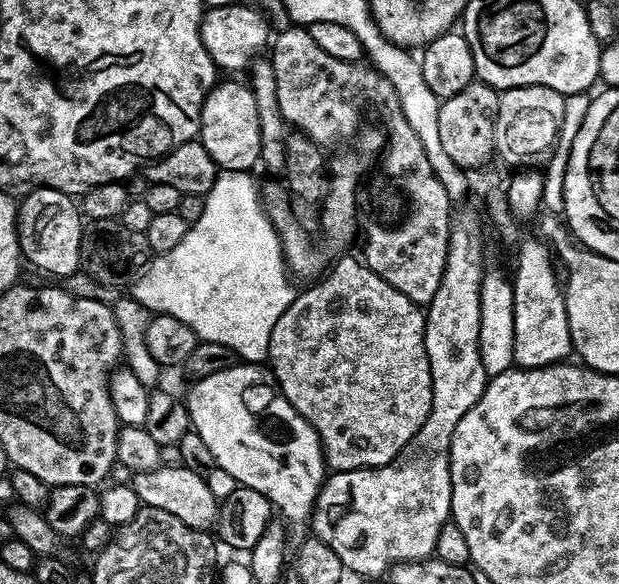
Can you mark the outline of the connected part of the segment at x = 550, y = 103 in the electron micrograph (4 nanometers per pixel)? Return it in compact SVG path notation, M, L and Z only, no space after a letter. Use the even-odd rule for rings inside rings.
M524 85L507 89L499 99L499 115L495 117L495 153L513 167L525 167L540 153L548 154L560 134L565 98L551 87Z

